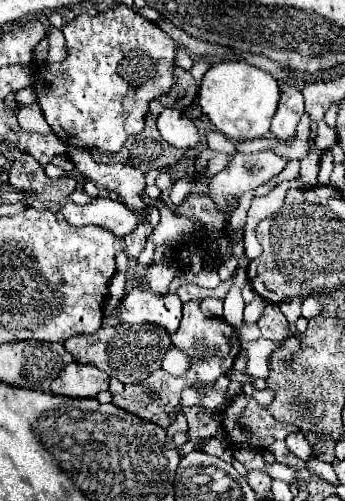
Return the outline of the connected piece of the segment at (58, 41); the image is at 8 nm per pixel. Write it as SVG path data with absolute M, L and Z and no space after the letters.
M50 27L48 39L50 39L50 47L48 47L46 63L60 63L62 59L66 59L66 41L62 31L56 27Z

